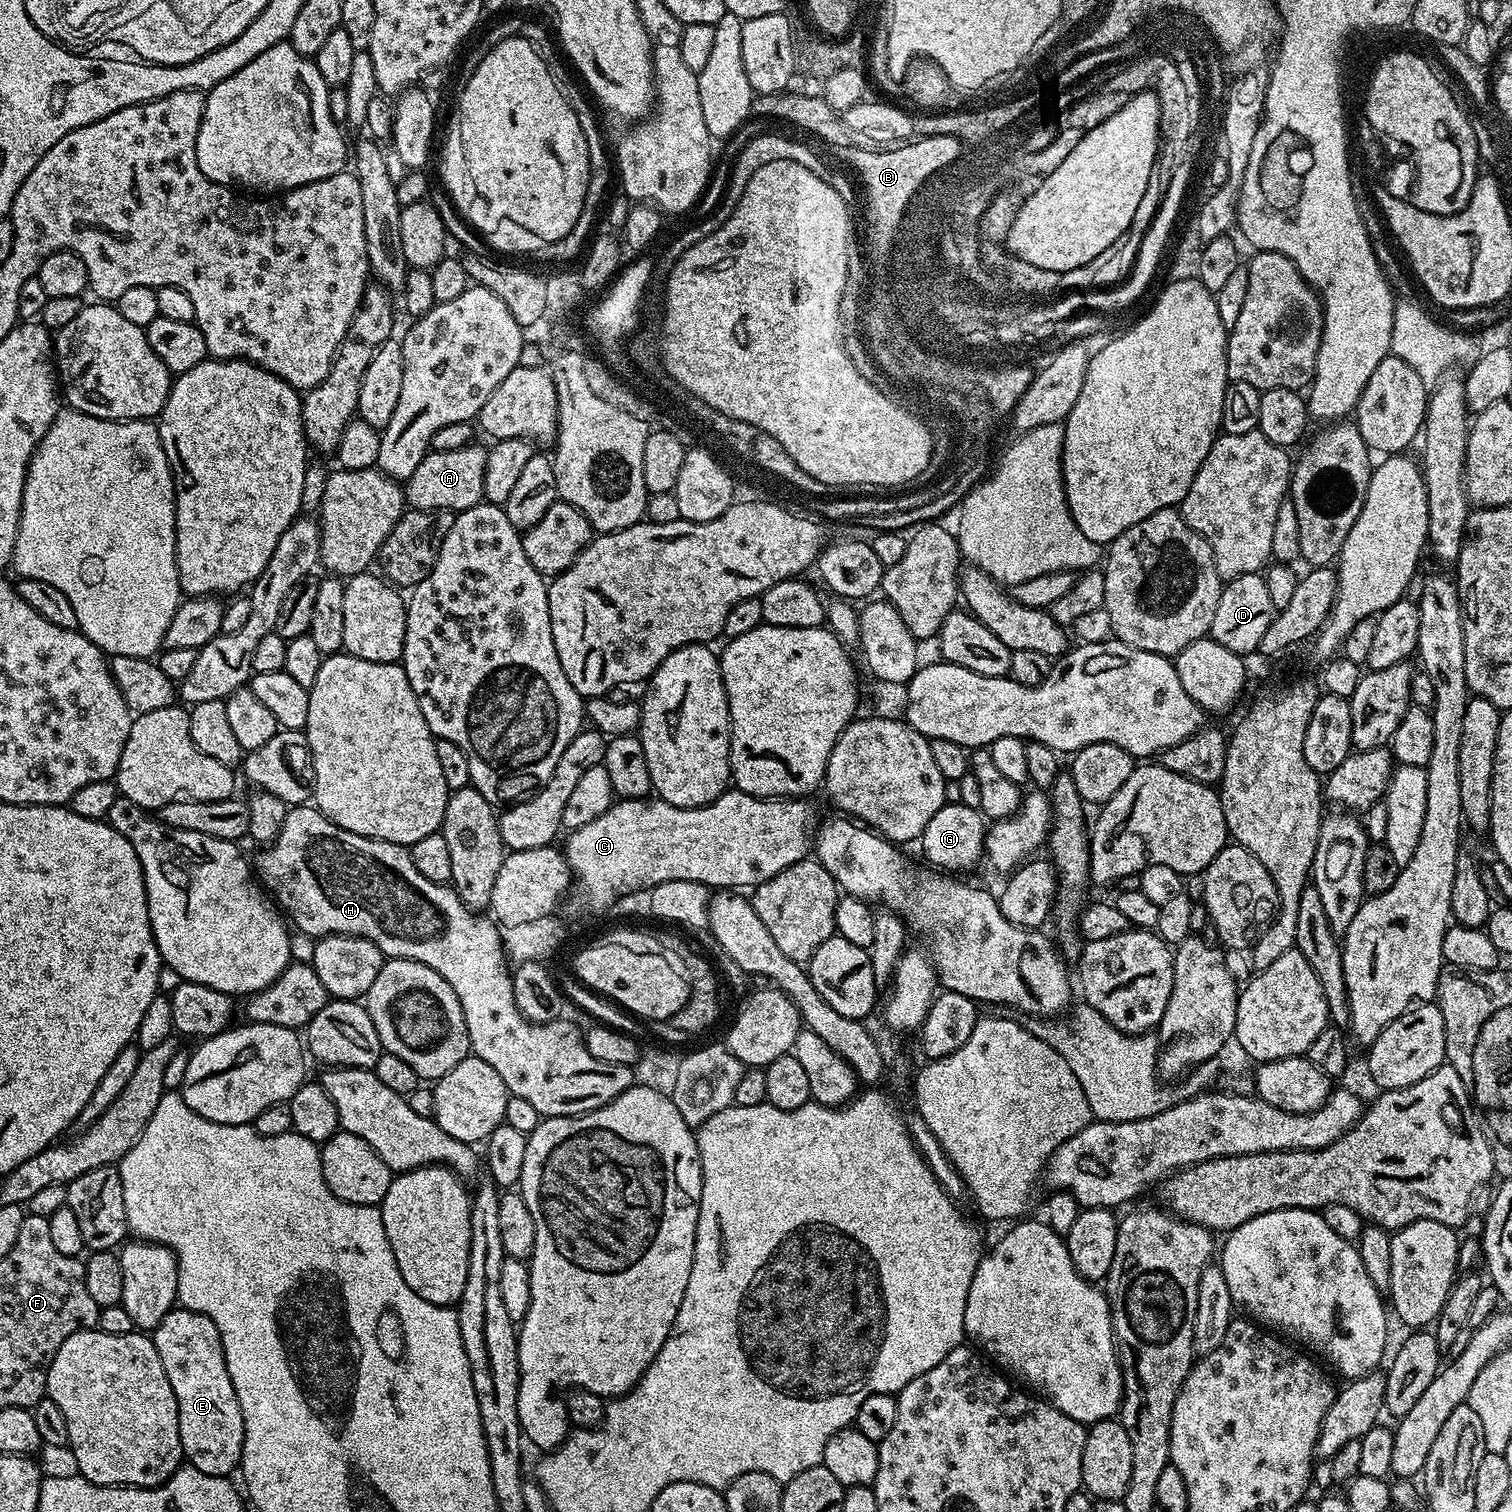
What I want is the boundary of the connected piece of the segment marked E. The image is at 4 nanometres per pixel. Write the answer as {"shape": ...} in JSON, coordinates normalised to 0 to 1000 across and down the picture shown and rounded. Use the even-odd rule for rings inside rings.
{"shape":[[[114,864],[110,872],[107,872],[107,874],[100,882],[100,884],[104,893],[104,898],[107,898],[110,911],[112,911],[115,925],[118,925],[118,943],[122,966],[126,970],[134,972],[134,975],[151,976],[153,973],[155,974],[159,970],[159,962],[161,956],[161,941],[160,930],[157,930],[157,922],[155,922],[155,914],[152,914],[152,909],[149,906],[149,898],[144,877],[142,877],[142,874],[136,869],[121,864]]]}

